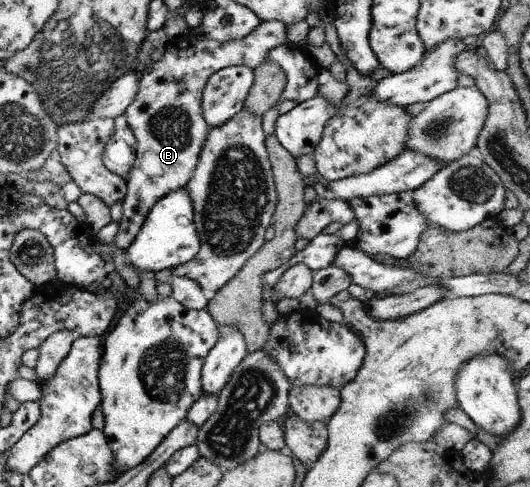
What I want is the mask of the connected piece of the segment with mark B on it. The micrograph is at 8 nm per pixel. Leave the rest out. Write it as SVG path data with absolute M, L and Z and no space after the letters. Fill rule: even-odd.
M262 21L254 28L252 33L244 38L224 42L208 39L206 36L198 35L195 31L189 29L183 36L184 42L186 42L184 46L171 41L166 46L161 60L150 61L145 67L141 67L136 96L123 114L124 118L127 118L136 139L136 156L126 180L127 193L122 202L122 218L119 221L118 234L114 238L117 247L126 250L134 242L145 218L156 202L176 189L184 189L192 178L194 169L198 164L200 151L206 142L210 129L209 124L204 120L201 105L203 90L210 76L231 65L246 65L248 68L254 69L262 64L268 60L268 53L273 48L288 42L287 26L282 21Z

